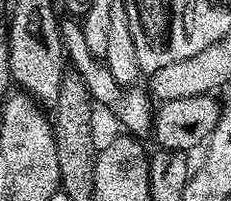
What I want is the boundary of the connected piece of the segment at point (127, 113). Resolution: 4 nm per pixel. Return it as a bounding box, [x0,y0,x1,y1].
[60,18,154,138]

